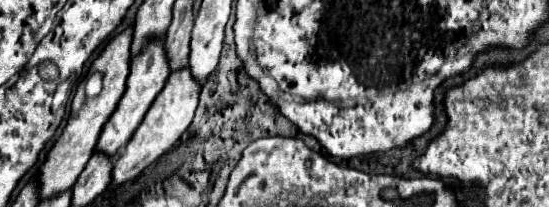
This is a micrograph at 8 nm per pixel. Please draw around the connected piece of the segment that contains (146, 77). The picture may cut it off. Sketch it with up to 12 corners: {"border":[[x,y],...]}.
{"border":[[165,37],[131,61],[95,151],[115,157],[163,89]]}

